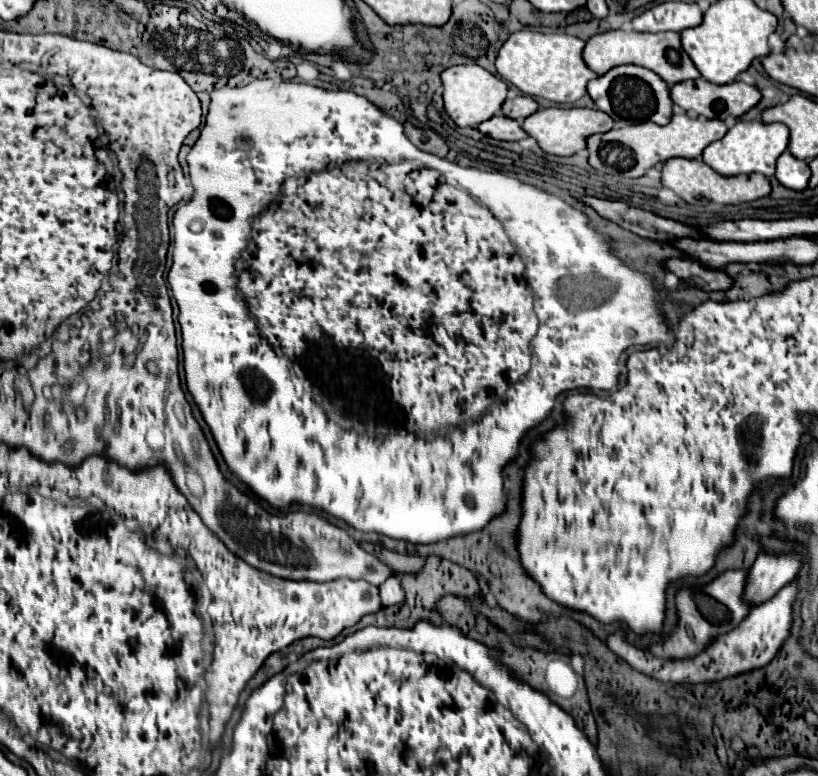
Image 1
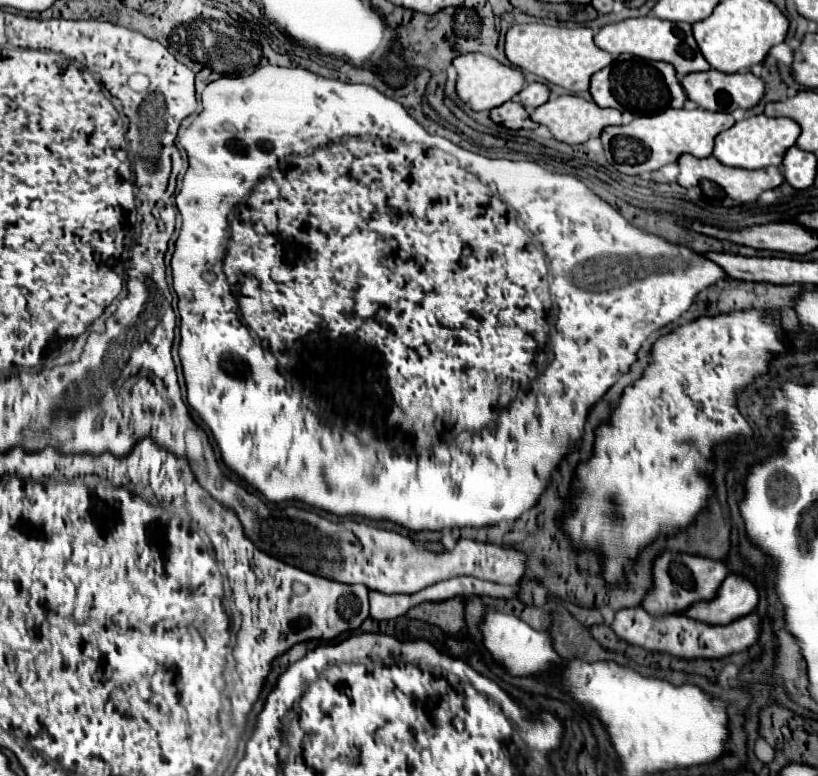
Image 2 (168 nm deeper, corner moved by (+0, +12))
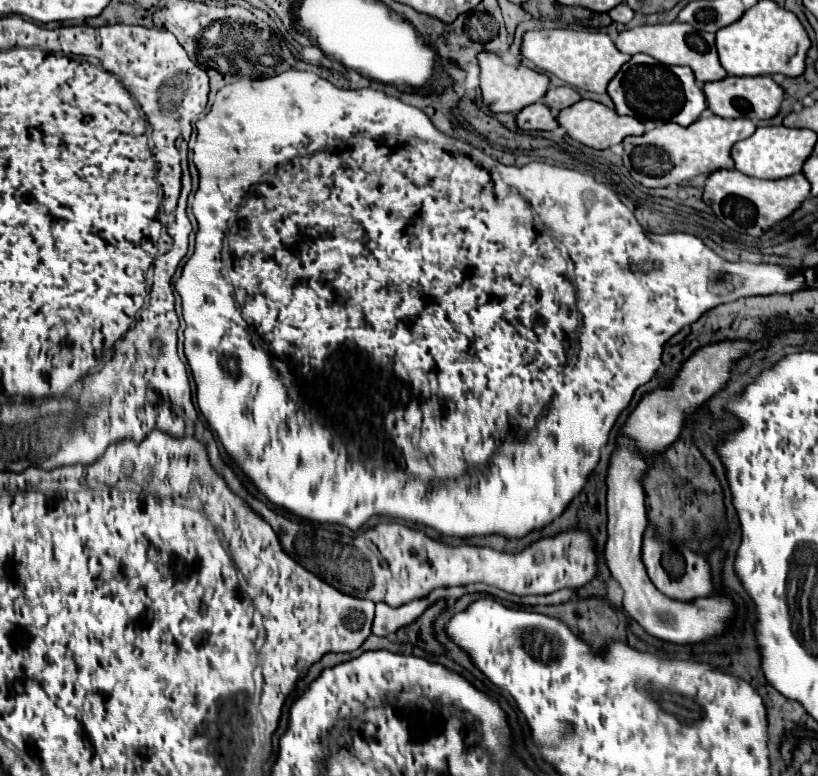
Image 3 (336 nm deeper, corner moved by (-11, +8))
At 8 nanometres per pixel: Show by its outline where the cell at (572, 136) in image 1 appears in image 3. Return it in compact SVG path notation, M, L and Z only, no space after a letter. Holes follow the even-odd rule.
M580 100L580 102L568 106L564 112L558 114L558 122L560 122L560 126L566 128L566 132L574 140L578 140L590 148L598 148L598 150L620 144L626 136L642 136L644 134L642 120L638 120L636 116L620 116L612 108L606 108L604 104L594 102L594 100Z

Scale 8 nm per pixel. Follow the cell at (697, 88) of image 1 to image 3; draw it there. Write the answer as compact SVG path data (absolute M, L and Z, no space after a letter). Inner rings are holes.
M728 76L726 80L708 82L704 84L704 94L708 100L708 108L716 116L722 118L760 118L768 120L778 114L780 104L784 100L784 90L780 84L776 84L770 76L754 76L754 78L734 78Z

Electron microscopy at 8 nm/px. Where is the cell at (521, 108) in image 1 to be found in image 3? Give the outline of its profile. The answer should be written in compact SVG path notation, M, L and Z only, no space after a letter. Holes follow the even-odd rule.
M562 86L562 88L550 88L548 94L544 96L544 102L552 108L552 112L560 112L572 104L576 104L578 100L582 100L582 96L570 88L570 86Z

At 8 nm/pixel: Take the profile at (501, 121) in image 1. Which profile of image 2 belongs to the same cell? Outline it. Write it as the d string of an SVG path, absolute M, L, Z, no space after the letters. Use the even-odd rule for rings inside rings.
M509 100L509 102L505 102L505 104L497 106L497 108L493 108L491 110L491 120L495 124L503 124L509 130L521 130L521 128L529 130L529 128L537 126L535 122L531 122L531 118L525 112L525 108L519 102L513 102L513 100Z

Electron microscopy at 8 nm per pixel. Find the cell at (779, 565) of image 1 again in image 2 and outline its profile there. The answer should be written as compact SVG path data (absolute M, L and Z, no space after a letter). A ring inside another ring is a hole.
M729 574L721 584L713 604L701 604L701 608L689 608L689 612L683 614L709 624L729 624L739 616L753 612L757 604L759 588L755 582L741 574Z

